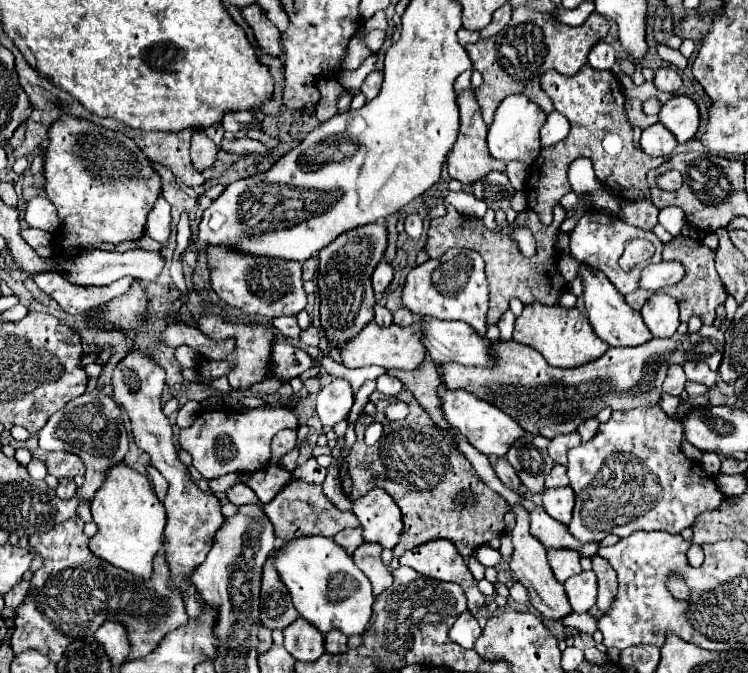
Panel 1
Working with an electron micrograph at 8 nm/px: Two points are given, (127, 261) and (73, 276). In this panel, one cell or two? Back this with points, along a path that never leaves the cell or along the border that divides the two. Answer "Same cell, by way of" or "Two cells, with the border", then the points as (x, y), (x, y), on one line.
Same cell, by way of (109, 260), (86, 274)

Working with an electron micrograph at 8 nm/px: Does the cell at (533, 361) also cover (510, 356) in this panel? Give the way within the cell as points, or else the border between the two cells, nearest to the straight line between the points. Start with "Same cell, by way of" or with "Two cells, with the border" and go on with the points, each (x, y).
Same cell, by way of (521, 357)

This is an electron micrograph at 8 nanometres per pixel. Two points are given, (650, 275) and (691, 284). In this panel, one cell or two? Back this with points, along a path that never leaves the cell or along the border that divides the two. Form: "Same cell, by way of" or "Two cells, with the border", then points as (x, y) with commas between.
Two cells, with the border (658, 292), (661, 288), (678, 284), (683, 279), (685, 273), (685, 269), (683, 268), (682, 264), (662, 261)

